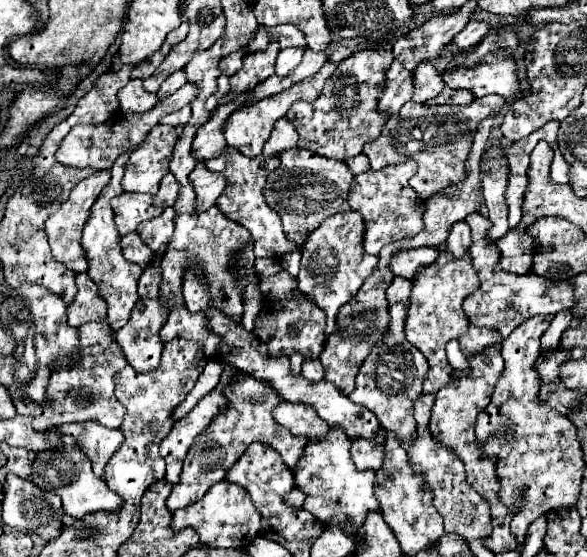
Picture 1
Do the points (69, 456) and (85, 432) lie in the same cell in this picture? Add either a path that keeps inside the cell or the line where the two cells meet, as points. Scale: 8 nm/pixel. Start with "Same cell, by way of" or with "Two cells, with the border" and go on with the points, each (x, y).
Two cells, with the border (62, 435), (71, 435), (73, 438), (76, 438), (80, 449), (84, 451), (92, 462), (93, 472), (99, 478), (104, 479)

